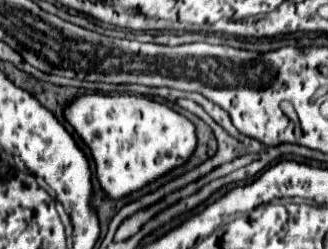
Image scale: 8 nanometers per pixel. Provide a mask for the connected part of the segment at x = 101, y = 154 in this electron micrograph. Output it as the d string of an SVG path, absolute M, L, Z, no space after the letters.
M100 92L82 94L64 106L64 118L82 138L82 142L90 146L92 158L98 166L98 182L110 200L120 200L136 190L142 190L150 182L172 172L174 168L184 166L198 146L196 126L186 116L178 114L176 110L168 108L162 102L150 100L142 95L128 93L111 95Z

